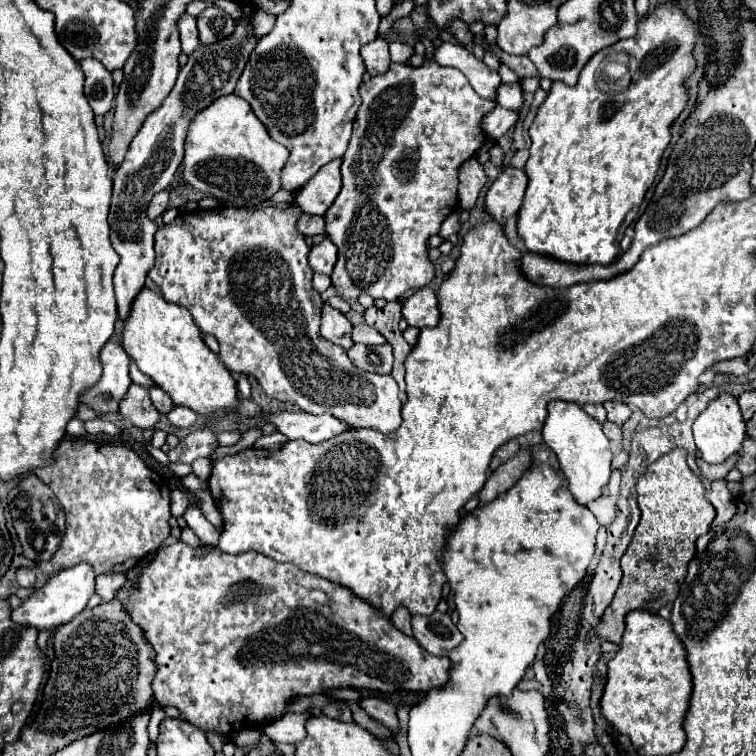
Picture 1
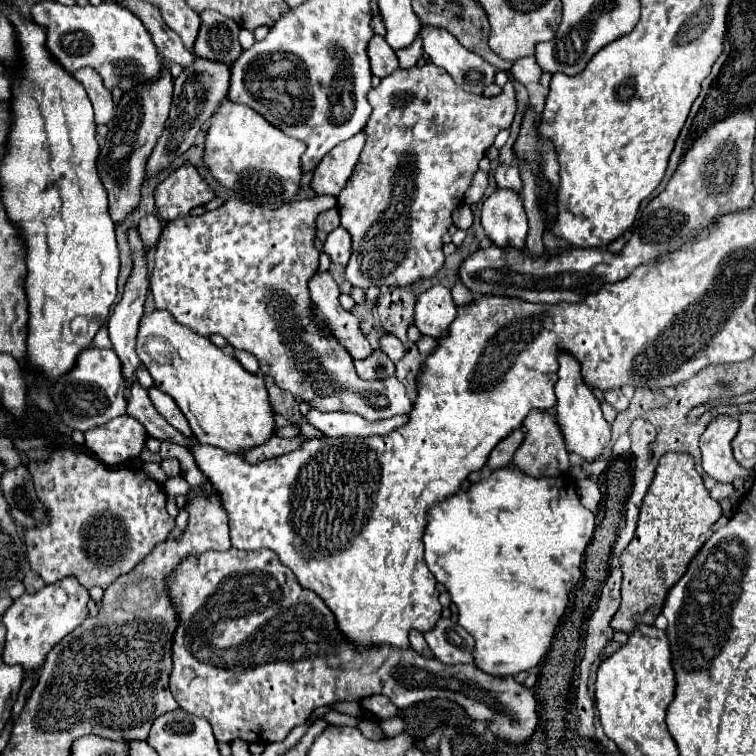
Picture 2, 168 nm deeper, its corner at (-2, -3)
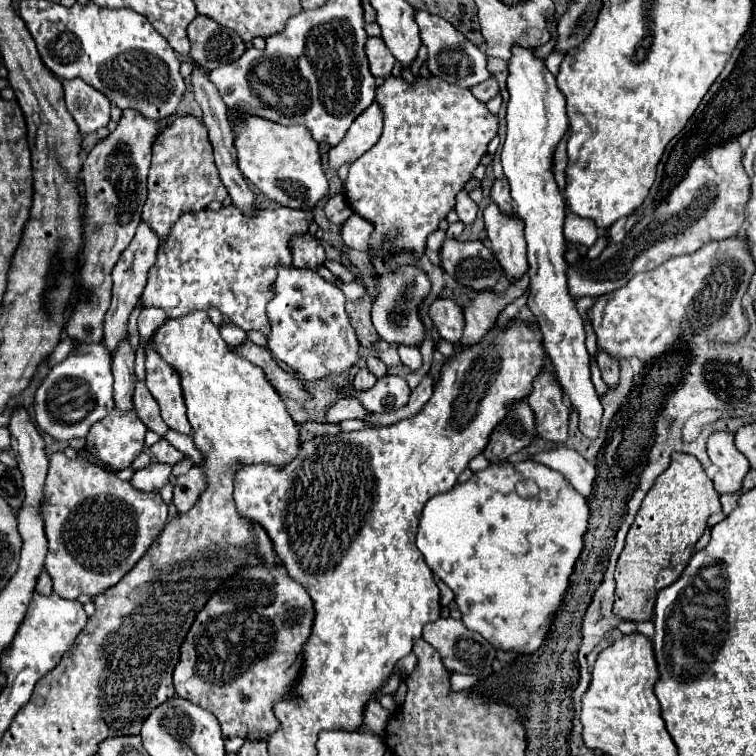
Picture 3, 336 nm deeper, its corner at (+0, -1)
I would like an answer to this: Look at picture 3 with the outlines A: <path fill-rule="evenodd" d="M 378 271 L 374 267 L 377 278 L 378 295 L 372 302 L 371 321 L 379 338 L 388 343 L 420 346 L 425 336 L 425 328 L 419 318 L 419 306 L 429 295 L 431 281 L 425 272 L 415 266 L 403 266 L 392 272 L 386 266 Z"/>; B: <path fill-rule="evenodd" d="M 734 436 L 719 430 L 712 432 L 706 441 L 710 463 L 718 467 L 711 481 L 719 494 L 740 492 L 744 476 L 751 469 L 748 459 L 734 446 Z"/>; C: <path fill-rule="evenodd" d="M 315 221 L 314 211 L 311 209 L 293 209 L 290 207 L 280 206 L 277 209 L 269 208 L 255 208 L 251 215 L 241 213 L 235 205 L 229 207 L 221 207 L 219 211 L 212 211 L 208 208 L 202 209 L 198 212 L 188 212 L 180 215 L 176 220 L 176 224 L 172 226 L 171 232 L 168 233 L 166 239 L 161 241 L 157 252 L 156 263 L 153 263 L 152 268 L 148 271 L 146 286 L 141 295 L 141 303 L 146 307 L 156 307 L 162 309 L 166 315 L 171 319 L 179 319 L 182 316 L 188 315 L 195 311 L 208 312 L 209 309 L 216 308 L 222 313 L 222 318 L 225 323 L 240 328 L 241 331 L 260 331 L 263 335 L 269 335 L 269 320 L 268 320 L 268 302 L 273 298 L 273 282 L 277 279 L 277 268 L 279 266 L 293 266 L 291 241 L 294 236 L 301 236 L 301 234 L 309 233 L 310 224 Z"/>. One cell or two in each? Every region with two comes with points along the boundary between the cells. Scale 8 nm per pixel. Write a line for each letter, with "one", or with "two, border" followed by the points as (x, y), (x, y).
A: one
B: one
C: one

